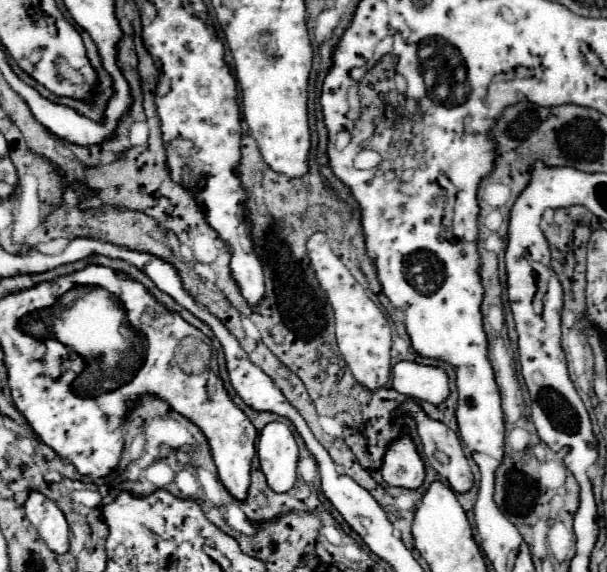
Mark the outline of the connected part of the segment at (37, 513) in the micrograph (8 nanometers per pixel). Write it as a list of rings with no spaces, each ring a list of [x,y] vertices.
[[[30,491],[24,510],[26,518],[35,527],[40,539],[48,545],[48,549],[54,553],[68,551],[70,529],[64,513],[56,503],[52,503],[52,499],[40,491]]]

